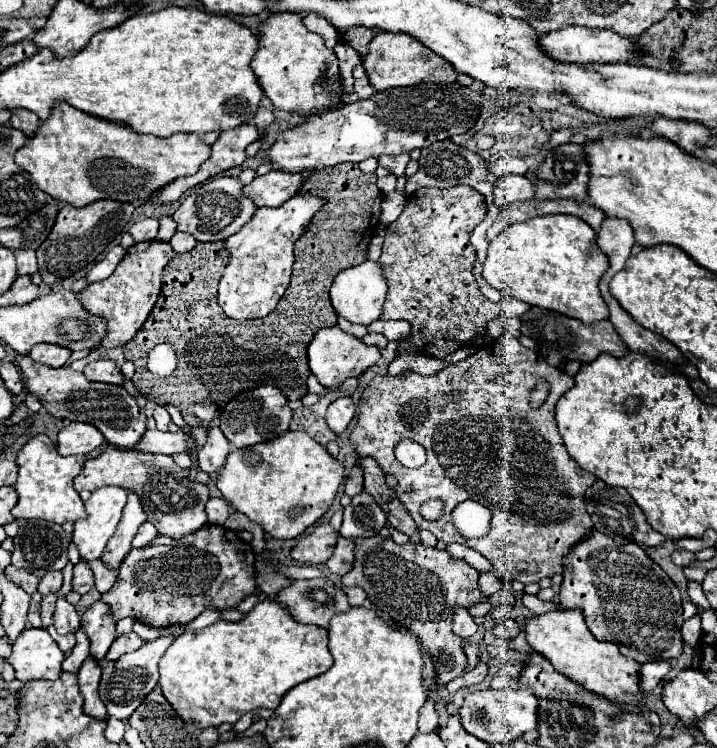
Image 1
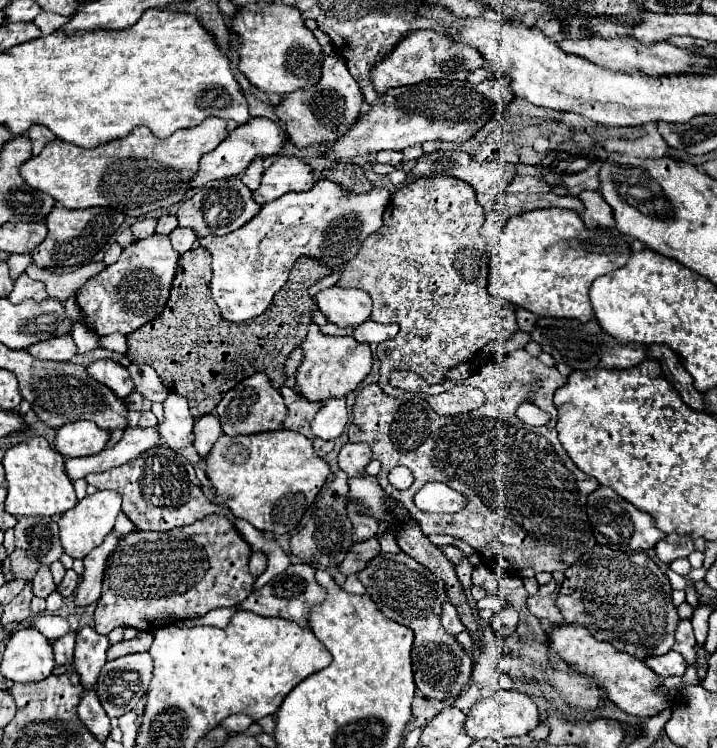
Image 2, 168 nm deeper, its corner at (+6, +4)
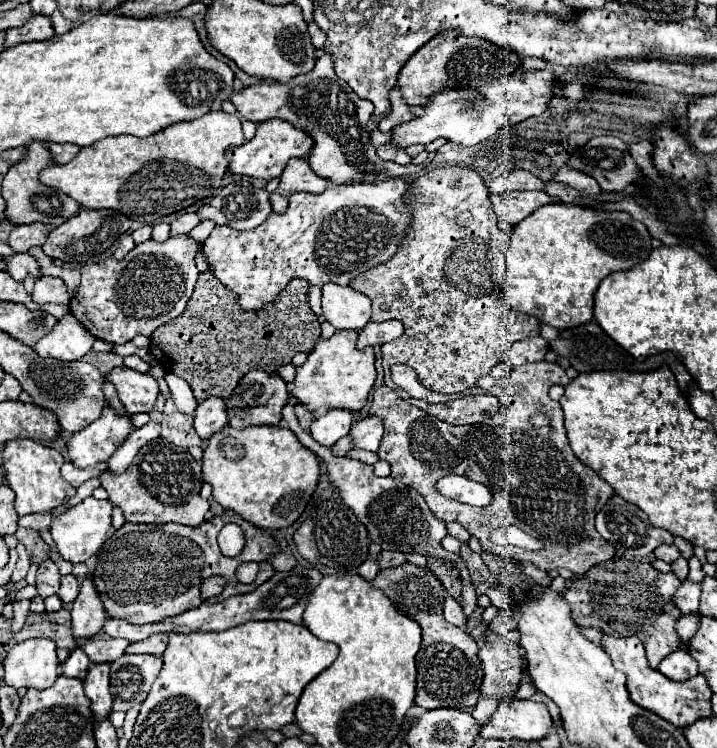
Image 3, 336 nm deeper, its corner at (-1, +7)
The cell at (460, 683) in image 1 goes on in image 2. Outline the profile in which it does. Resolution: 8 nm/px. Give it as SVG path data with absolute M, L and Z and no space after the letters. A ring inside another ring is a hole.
M415 697L413 699L413 721L409 727L421 727L427 725L441 709L445 709L445 705L453 703L451 701L431 701L431 699L423 699L423 697Z

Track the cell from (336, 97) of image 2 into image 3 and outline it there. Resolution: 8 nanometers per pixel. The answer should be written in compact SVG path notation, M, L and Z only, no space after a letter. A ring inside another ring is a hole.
M328 52L318 58L312 72L292 78L292 82L260 82L238 90L230 100L246 120L264 122L270 118L280 118L310 134L314 146L308 154L308 164L318 176L332 180L334 184L382 182L388 178L412 176L428 166L436 155L436 152L429 152L427 159L420 165L400 166L394 162L382 162L376 154L376 148L370 144L368 134L368 122L374 112L374 104L360 98L344 80L336 76L334 60Z

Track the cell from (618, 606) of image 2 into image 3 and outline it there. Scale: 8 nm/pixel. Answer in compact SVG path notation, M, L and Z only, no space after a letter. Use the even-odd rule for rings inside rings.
M610 558L606 562L592 566L582 578L572 580L570 588L564 592L564 600L570 604L572 618L578 626L590 626L590 628L596 628L596 630L610 634L614 638L638 636L646 648L646 656L648 656L650 666L656 668L668 652L674 652L674 648L680 646L680 638L674 630L676 620L680 616L680 612L674 606L674 592L678 586L680 586L680 580L674 576L674 572L664 574L664 572L656 570L650 562Z

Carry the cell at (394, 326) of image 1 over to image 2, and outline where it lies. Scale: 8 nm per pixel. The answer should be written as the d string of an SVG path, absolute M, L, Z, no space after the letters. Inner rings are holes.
M365 321L361 323L359 327L353 329L353 337L359 341L359 343L367 343L367 345L373 345L373 343L381 343L381 341L387 341L387 339L393 339L397 335L399 327L397 325L381 325L381 323L373 323L373 321Z

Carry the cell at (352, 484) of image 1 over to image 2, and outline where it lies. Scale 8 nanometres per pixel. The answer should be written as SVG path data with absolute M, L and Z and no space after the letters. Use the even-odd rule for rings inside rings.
M347 441L339 451L339 467L349 477L355 477L357 473L361 473L369 461L371 461L371 453L369 453L369 445L365 443Z

